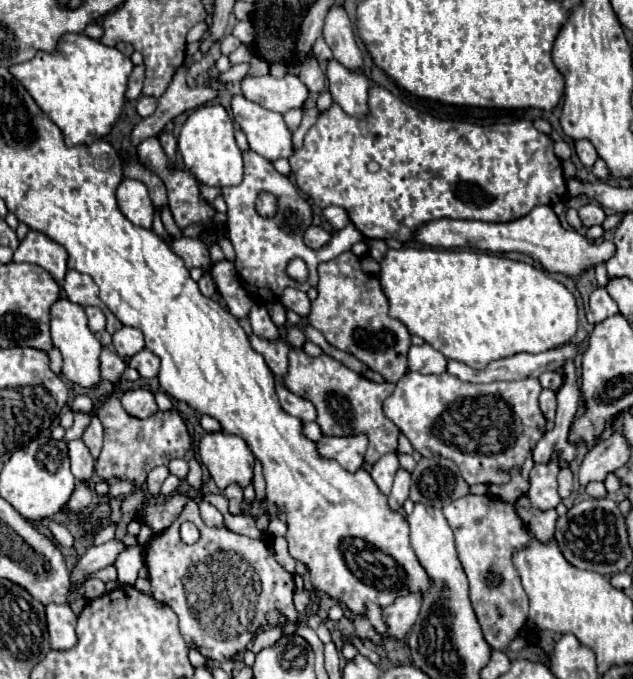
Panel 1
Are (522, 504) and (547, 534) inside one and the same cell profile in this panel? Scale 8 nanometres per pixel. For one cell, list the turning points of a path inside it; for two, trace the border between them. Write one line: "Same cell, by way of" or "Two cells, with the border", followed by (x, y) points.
Same cell, by way of (533, 517)

